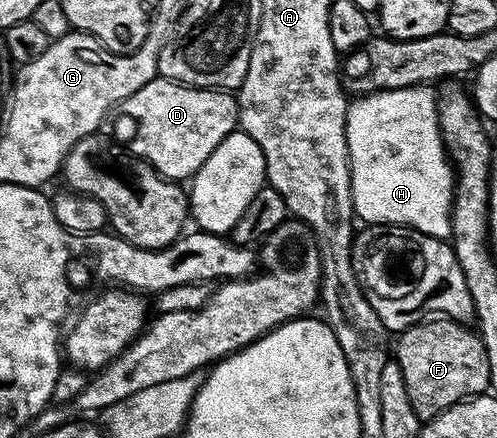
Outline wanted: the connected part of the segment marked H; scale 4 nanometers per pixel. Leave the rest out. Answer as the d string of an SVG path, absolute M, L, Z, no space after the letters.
M429 86L374 91L371 95L357 96L346 108L346 144L350 154L354 213L363 224L411 227L437 239L450 239L450 208L454 202L456 172L446 153L446 144L442 142L436 95Z

